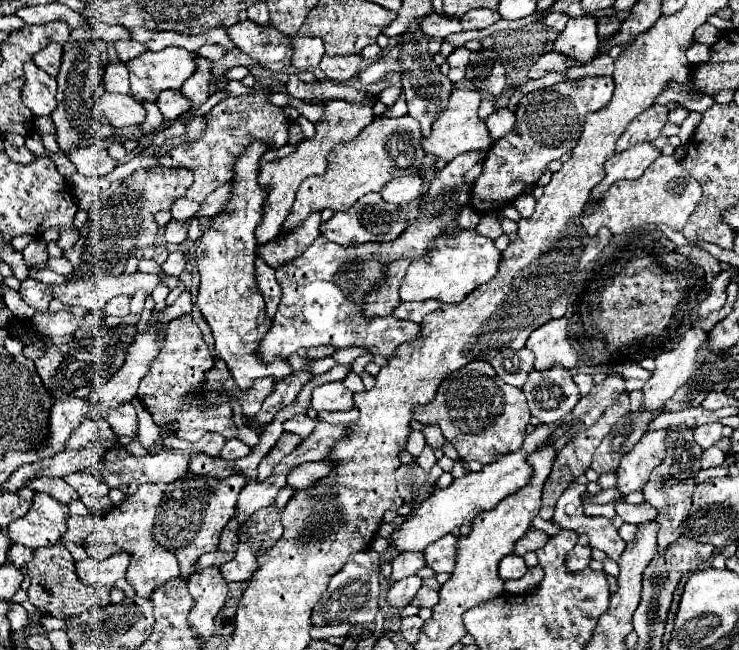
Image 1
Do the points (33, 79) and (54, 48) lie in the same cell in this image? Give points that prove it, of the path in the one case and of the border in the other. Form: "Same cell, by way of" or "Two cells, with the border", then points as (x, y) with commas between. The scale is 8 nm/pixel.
Two cells, with the border (32, 61), (42, 71), (45, 71), (46, 73), (48, 73), (48, 75), (51, 75), (52, 77), (56, 78)

